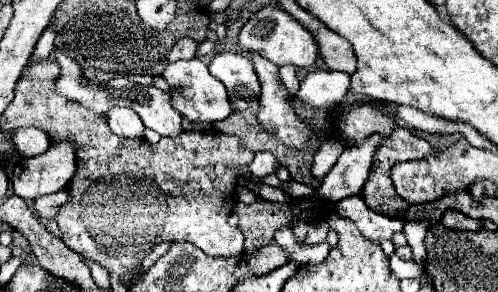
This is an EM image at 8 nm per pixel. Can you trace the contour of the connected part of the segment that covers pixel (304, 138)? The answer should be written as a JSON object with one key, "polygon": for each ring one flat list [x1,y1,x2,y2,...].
{"polygon":[[251,54,253,58,253,66,255,66,255,72,259,76,259,82,261,82,261,98,259,98,259,104,261,104,261,110,259,110,259,124,263,128,267,128,267,132,275,134,277,140,281,140,285,146,291,146,291,148,305,148,311,140,311,136,315,134,305,122,301,122,295,112,293,112,293,104,287,100,289,98,289,92,287,88,283,86,283,82,279,80,279,66,271,64,269,60,265,60,263,56,259,54]]}

